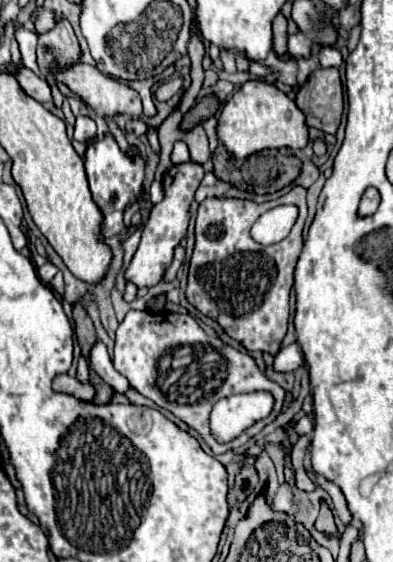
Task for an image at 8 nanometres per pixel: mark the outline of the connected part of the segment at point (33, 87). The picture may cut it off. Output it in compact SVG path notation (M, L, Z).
M21 69L17 73L17 81L23 87L23 91L27 95L31 95L33 99L37 99L39 103L49 103L51 101L51 89L49 89L47 81L41 79L41 77L37 77L33 71Z

